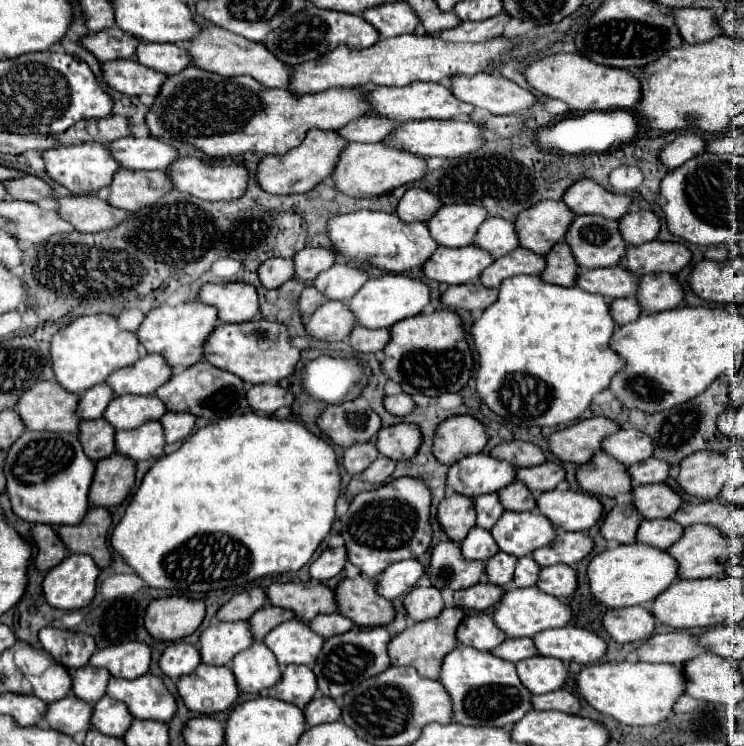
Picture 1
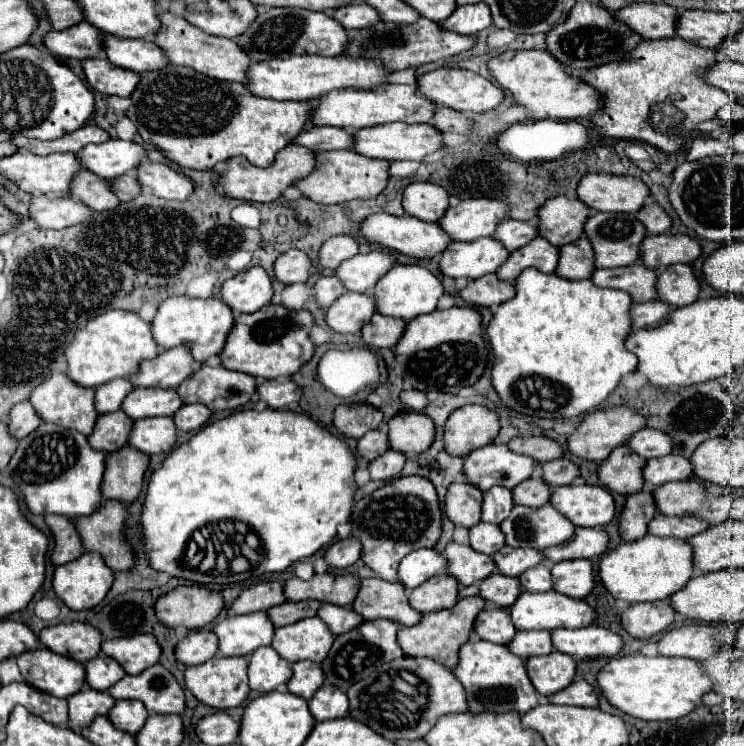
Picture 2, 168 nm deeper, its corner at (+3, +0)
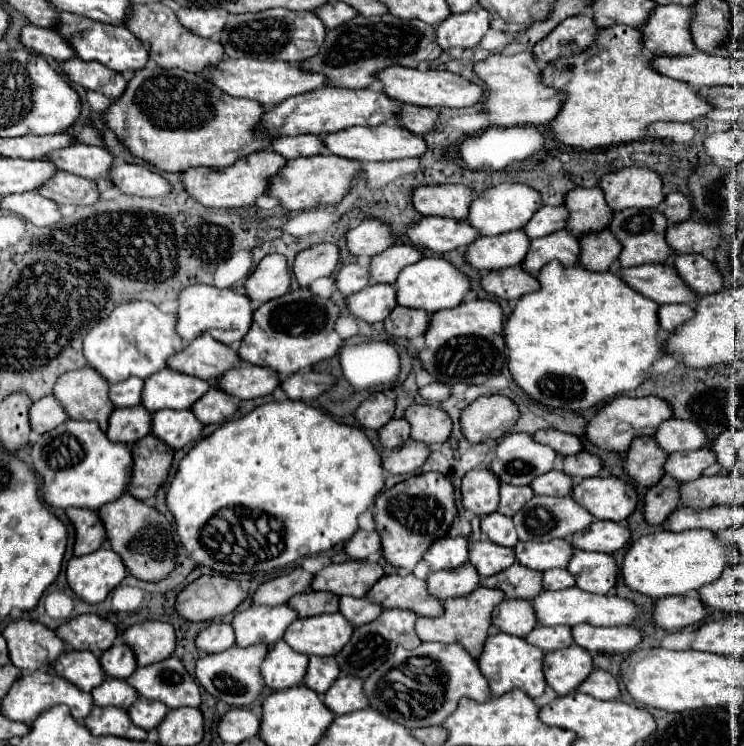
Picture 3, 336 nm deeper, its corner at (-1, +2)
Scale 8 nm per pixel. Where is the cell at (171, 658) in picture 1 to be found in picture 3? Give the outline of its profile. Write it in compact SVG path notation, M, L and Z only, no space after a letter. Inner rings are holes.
M212 621L196 637L196 647L204 653L220 653L220 651L226 651L228 647L232 647L234 641L236 641L236 637L234 637L234 629L230 623Z

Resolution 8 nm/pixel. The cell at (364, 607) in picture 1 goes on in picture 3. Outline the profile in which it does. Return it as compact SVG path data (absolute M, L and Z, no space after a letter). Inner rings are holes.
M412 573L384 575L366 597L386 609L410 609L422 617L438 617L444 613L444 605L428 593L426 581L414 577Z

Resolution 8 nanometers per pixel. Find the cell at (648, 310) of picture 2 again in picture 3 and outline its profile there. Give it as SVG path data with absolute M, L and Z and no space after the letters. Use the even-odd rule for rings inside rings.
M662 305L658 311L660 327L668 333L674 333L674 329L684 325L684 321L692 317L692 313L694 309L690 305Z

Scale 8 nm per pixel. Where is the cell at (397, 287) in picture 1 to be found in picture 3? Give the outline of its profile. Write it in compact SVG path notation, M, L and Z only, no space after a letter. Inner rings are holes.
M426 257L400 271L396 289L398 289L398 305L436 313L440 309L450 309L460 305L464 295L470 291L470 279L460 269L456 269L450 261L442 257Z

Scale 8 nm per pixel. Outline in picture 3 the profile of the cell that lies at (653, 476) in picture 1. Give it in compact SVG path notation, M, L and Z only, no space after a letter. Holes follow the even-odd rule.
M704 447L700 451L672 453L666 461L666 473L682 483L694 481L696 477L702 477L704 469L708 469L714 463L716 463L716 453L712 453L710 447Z

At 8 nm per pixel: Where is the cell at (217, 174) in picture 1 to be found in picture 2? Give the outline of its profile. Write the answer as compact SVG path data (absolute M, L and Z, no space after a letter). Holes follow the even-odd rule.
M144 161L138 169L136 169L136 177L140 181L140 185L150 187L154 191L154 195L162 197L162 199L188 199L196 185L190 177L186 177L184 173L180 173L178 169L166 165L166 163L150 163Z

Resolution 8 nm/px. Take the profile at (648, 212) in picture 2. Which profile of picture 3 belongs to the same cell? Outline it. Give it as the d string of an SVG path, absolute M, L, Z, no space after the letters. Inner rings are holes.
M676 191L676 193L670 193L662 205L662 211L666 215L666 219L670 223L680 223L680 221L686 221L690 219L692 215L692 203L690 203L690 197Z

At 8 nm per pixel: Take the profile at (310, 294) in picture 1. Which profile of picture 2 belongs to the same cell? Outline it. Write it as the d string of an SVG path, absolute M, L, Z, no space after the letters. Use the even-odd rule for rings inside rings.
M328 275L328 277L320 277L316 283L314 283L314 299L316 303L322 307L322 309L328 309L330 303L336 301L336 297L340 297L346 289L342 287L342 283L334 277L334 275Z

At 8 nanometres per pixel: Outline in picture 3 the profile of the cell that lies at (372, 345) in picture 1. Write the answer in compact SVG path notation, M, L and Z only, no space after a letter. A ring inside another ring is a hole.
M396 307L390 317L384 321L384 327L394 337L406 337L412 339L416 335L424 335L430 325L430 315L420 309L408 309L408 307Z

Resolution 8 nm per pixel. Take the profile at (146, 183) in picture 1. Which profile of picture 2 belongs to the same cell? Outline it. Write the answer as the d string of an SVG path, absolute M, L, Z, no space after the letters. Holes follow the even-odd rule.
M80 171L80 175L74 177L70 193L94 211L112 211L120 205L120 199L112 193L110 181L100 179L100 175L92 175L90 171Z

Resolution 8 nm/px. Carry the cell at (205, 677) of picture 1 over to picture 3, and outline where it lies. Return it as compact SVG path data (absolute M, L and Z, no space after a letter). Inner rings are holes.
M232 645L232 649L204 655L196 661L196 679L198 683L214 697L226 701L228 705L236 707L248 707L256 701L256 697L264 689L264 679L260 673L260 665L266 659L268 645L248 645L248 649L240 649L238 645Z

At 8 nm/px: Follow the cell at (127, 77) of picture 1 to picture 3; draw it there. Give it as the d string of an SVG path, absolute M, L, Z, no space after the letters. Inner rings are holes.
M76 57L60 63L60 69L66 73L66 77L78 85L82 85L84 89L90 91L98 91L110 99L116 99L124 93L126 89L126 79L120 73L114 73L112 69L90 61L76 61Z

